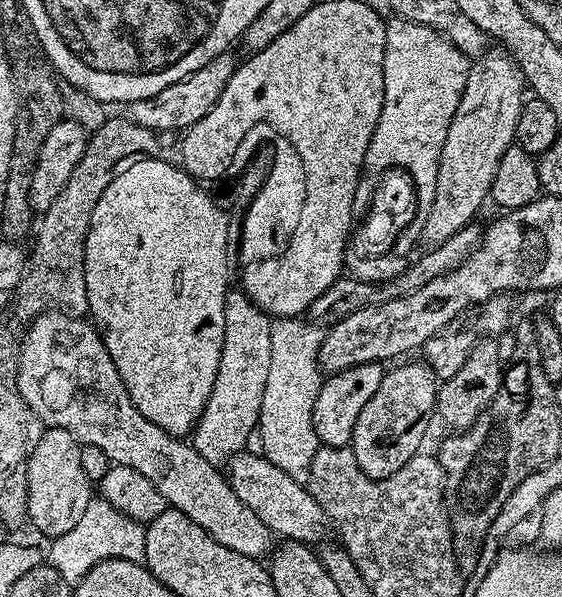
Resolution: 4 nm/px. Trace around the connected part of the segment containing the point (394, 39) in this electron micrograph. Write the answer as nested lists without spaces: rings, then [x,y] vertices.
[[[392,16],[387,21],[387,30],[385,31],[385,63],[383,70],[385,71],[385,99],[381,107],[381,119],[377,119],[377,127],[373,131],[373,139],[369,139],[369,147],[365,151],[365,159],[363,160],[363,174],[359,176],[357,183],[357,191],[353,195],[353,218],[362,219],[369,211],[370,200],[373,198],[374,187],[381,174],[387,169],[397,167],[408,172],[416,185],[416,198],[419,201],[419,209],[426,211],[431,208],[433,203],[433,195],[437,191],[437,167],[441,159],[441,147],[445,143],[445,135],[449,131],[449,123],[453,119],[453,115],[457,111],[457,103],[461,103],[461,95],[465,91],[465,79],[467,78],[467,70],[469,68],[469,58],[458,49],[457,46],[449,39],[445,39],[437,31],[433,31],[424,25],[418,25],[412,21],[406,21],[404,17]]]

